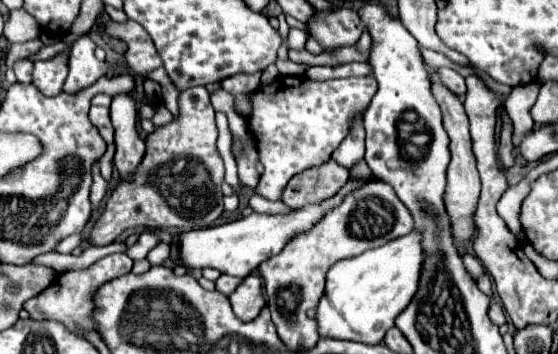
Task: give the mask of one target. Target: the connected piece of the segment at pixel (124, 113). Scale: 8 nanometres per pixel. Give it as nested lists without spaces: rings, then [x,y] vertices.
[[[115,95],[111,103],[111,121],[115,127],[115,167],[121,177],[133,177],[145,155],[145,141],[137,133],[137,107],[131,95]]]

